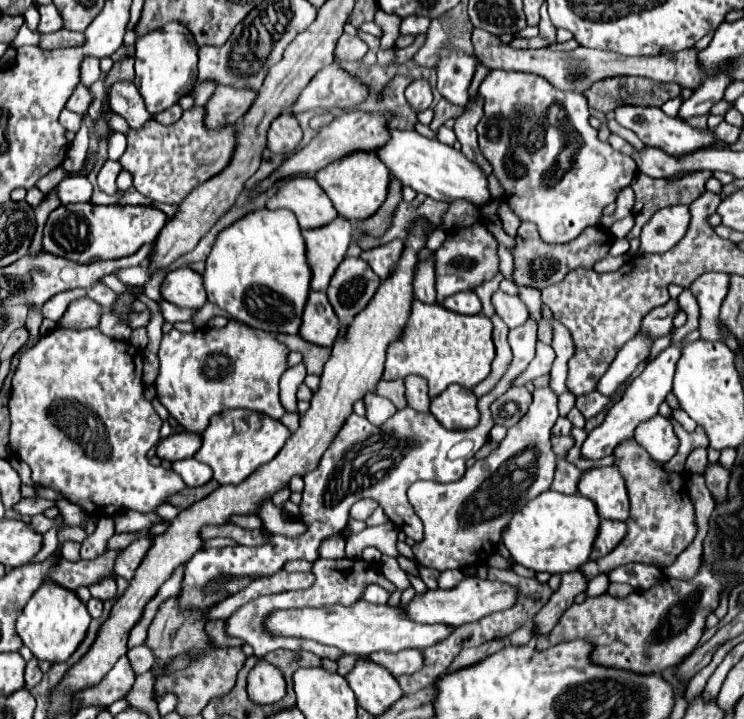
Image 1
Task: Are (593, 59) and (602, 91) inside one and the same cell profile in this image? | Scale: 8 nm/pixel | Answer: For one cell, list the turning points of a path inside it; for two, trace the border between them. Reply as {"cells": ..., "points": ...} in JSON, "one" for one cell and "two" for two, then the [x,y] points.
{"cells":"two","points":[[585,95],[585,92],[597,82],[602,82],[607,78],[627,76],[645,77],[655,82],[681,85],[682,89]]}

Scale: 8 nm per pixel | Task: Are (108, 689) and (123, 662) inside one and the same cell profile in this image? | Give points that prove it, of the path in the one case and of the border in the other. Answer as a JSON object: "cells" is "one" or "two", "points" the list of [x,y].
{"cells":"one","points":[[113,676]]}

